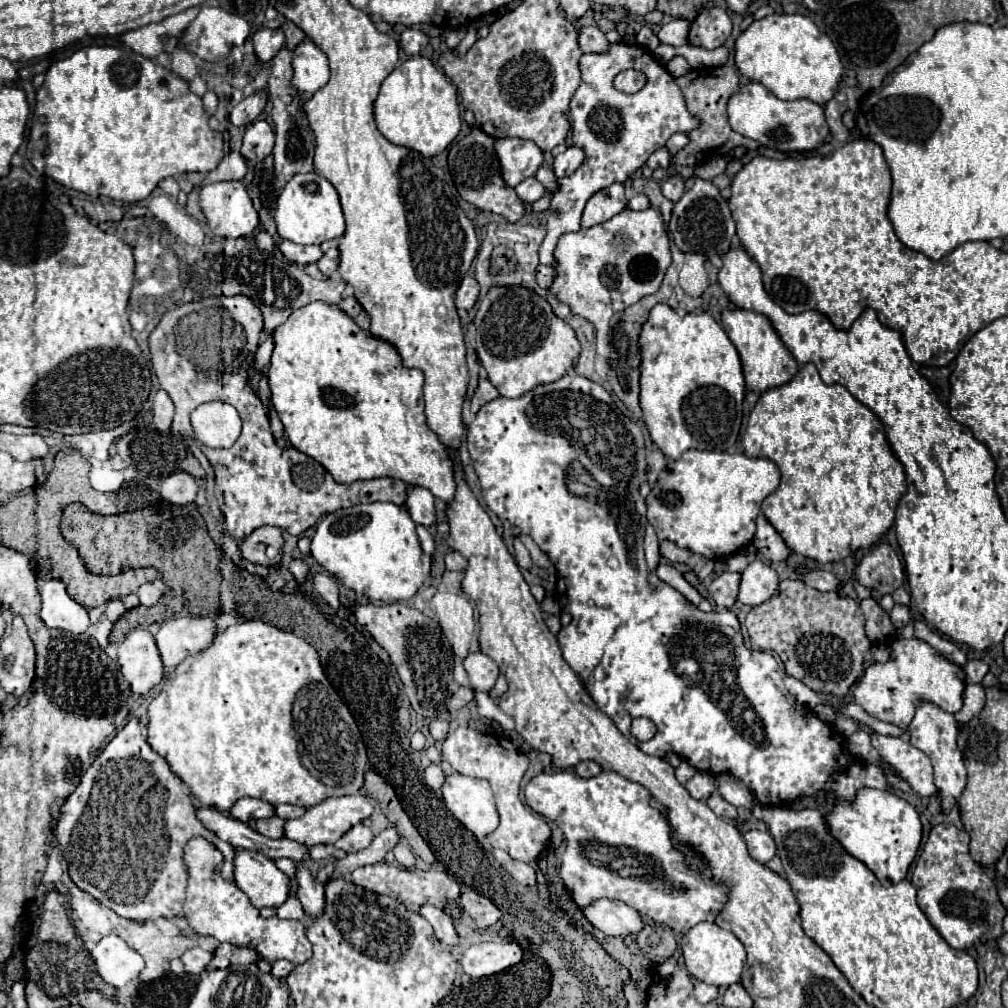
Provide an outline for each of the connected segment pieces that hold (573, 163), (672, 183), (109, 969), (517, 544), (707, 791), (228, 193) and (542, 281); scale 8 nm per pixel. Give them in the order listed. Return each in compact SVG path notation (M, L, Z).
M570 145L564 153L556 155L556 161L554 161L554 173L558 177L566 177L566 175L572 175L584 161L584 151L580 151L580 147L576 145Z
M678 175L668 177L668 179L662 183L662 193L664 193L666 199L670 199L672 203L676 203L676 201L682 197L682 193L684 193L684 181L682 181Z
M118 935L104 937L92 949L92 957L100 977L116 989L122 989L126 983L138 979L146 967L144 957L136 949L128 947Z
M518 537L514 539L514 559L516 559L516 563L518 563L522 569L532 569L530 553L528 553L528 549L522 545L522 541L520 541Z
M698 771L684 787L694 799L700 799L700 801L706 801L708 795L712 795L712 791L716 791L714 777L706 771Z
M222 181L222 183L204 185L200 191L200 207L214 235L238 239L252 235L252 231L258 227L258 211L254 209L252 199L242 181Z
M538 265L536 269L536 277L538 277L538 285L542 289L550 289L552 283L554 283L554 277L556 277L556 271L552 267L544 267L544 265Z

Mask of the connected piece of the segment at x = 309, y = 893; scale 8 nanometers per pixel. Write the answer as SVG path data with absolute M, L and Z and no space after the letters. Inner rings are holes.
M296 865L294 881L298 883L296 895L298 895L300 903L304 905L306 915L308 917L320 915L320 911L324 909L324 885L318 883L314 879L314 875L310 873L310 869L304 865Z

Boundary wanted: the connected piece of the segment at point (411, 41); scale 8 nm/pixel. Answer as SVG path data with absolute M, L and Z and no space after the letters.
M406 29L400 37L400 45L408 57L420 55L420 51L426 43L428 43L428 37L420 29Z

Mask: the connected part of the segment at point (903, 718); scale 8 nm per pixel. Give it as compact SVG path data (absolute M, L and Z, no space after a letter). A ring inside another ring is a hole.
M912 637L898 639L890 645L890 659L886 663L872 663L862 679L852 687L854 703L860 705L868 715L894 723L898 727L908 727L918 709L918 701L928 701L938 705L948 713L956 713L962 707L962 693L966 687L964 669L948 661L928 643Z

